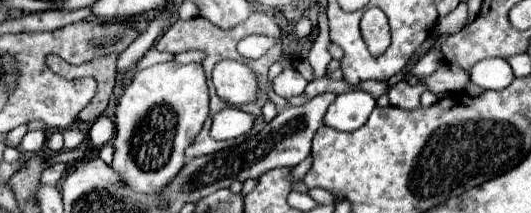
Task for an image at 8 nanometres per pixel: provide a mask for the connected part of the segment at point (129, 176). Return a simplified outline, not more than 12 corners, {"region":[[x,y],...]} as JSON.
{"region":[[202,65],[138,71],[116,111],[114,161],[164,191],[208,117]]}

